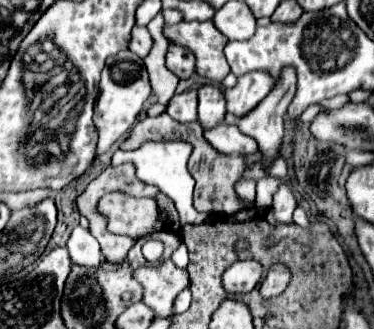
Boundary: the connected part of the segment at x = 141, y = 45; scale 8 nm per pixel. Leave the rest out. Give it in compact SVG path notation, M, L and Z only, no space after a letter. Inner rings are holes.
M135 25L135 27L133 27L133 37L131 37L129 49L143 59L143 57L147 57L151 45L153 45L153 41L151 41L151 35L149 35L147 27L137 27L137 25Z

